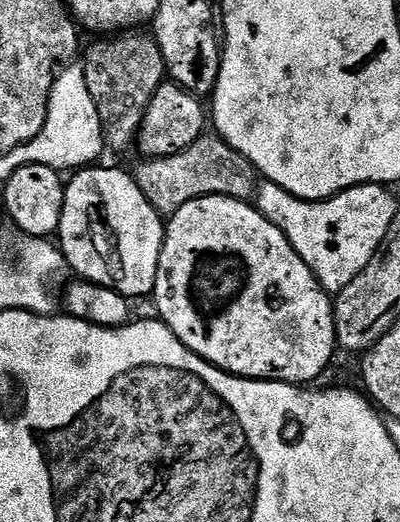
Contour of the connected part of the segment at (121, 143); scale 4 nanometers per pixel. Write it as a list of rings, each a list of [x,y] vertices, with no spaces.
[[[126,30],[109,38],[98,38],[86,52],[84,67],[86,69],[86,85],[88,94],[96,102],[96,110],[102,119],[102,138],[107,149],[122,152],[125,148],[134,148],[138,127],[142,124],[142,116],[152,102],[156,90],[167,79],[166,63],[160,54],[160,46],[153,35],[142,33],[142,30]]]

